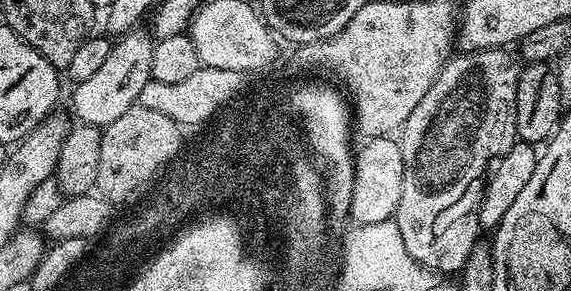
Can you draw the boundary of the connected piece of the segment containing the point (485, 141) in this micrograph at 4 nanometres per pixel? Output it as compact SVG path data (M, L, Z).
M508 48L476 49L474 53L461 51L457 54L445 62L431 91L419 99L419 107L411 111L399 130L403 155L403 191L399 194L395 220L407 255L437 275L460 274L469 252L479 239L476 216L445 217L445 213L451 212L453 205L466 195L469 187L486 176L491 162L506 153L518 140L517 80L521 74L518 58Z

